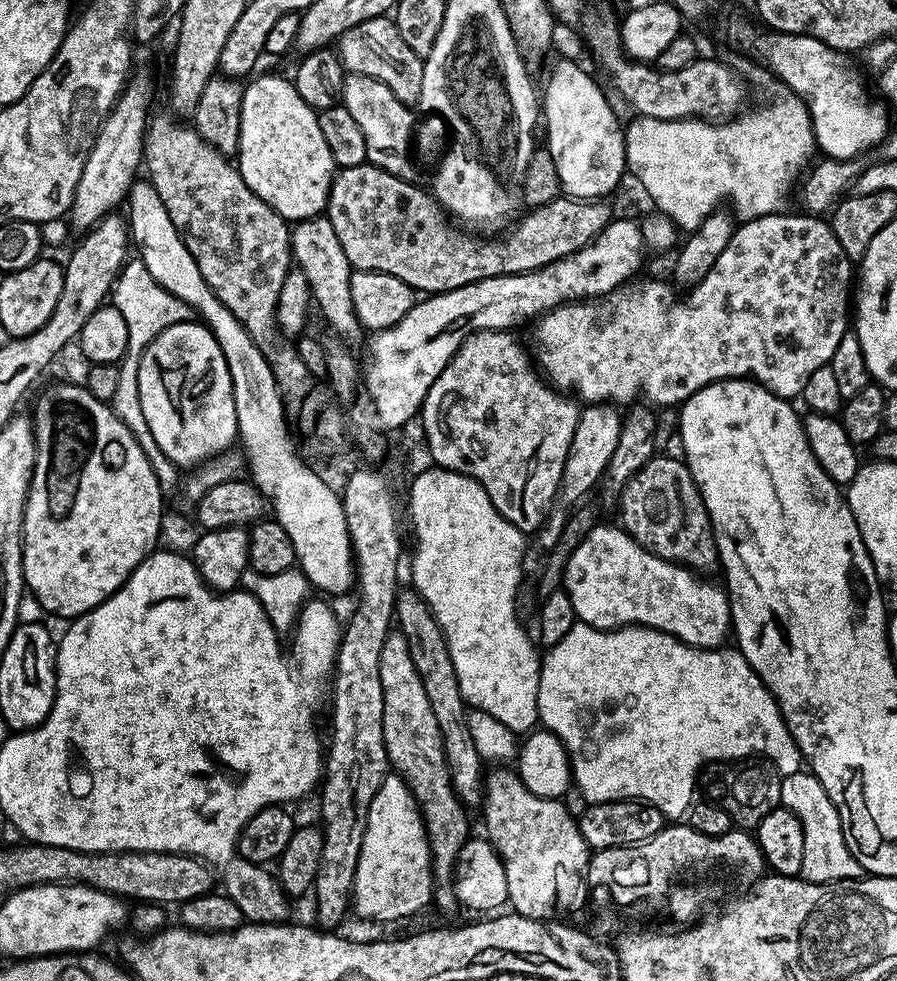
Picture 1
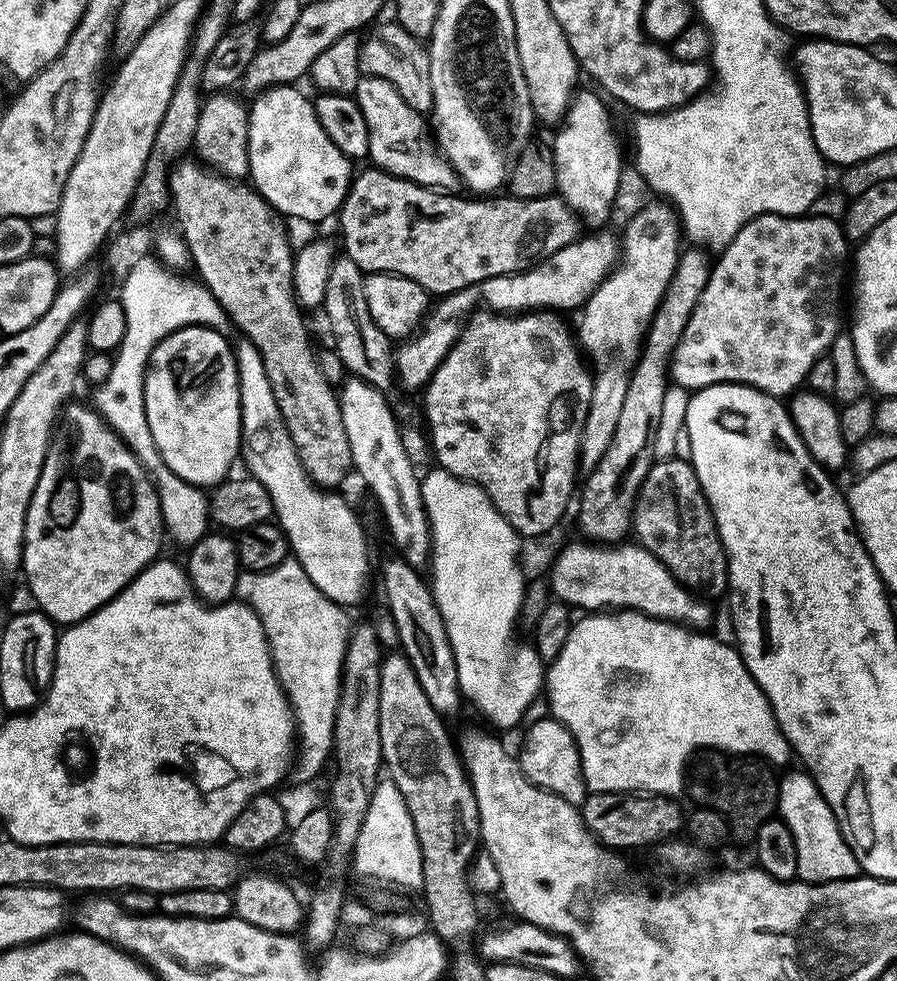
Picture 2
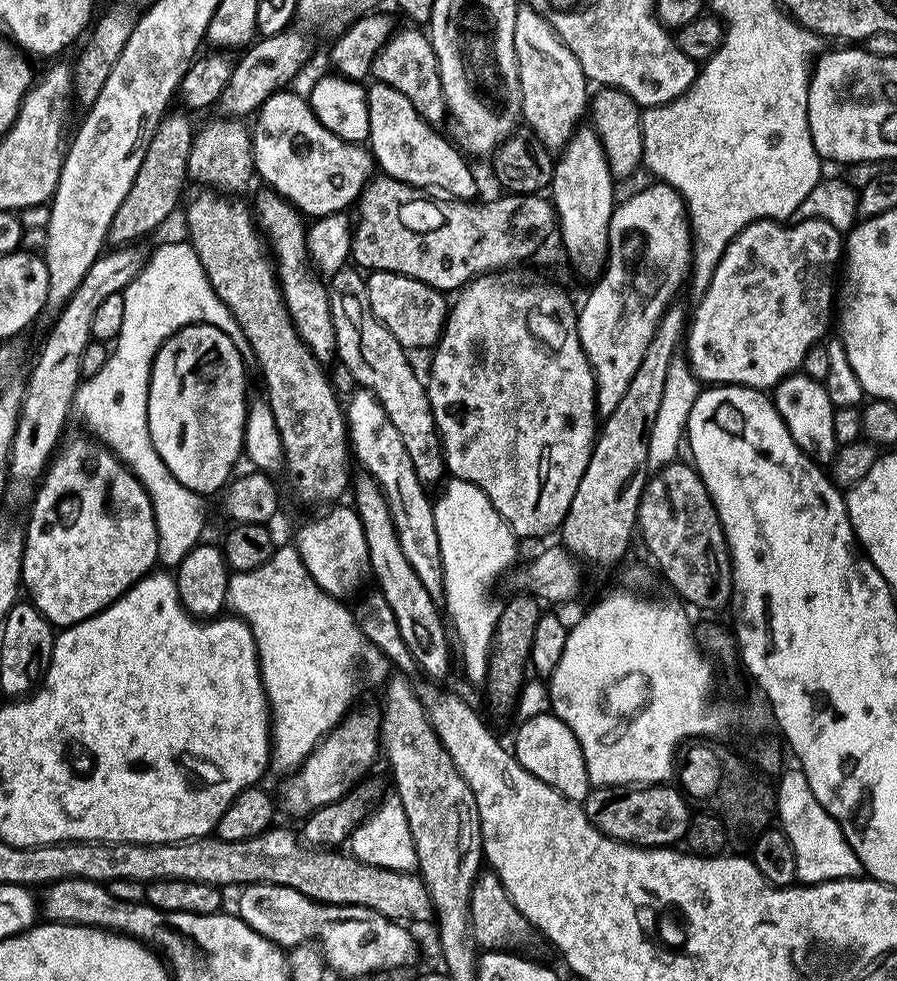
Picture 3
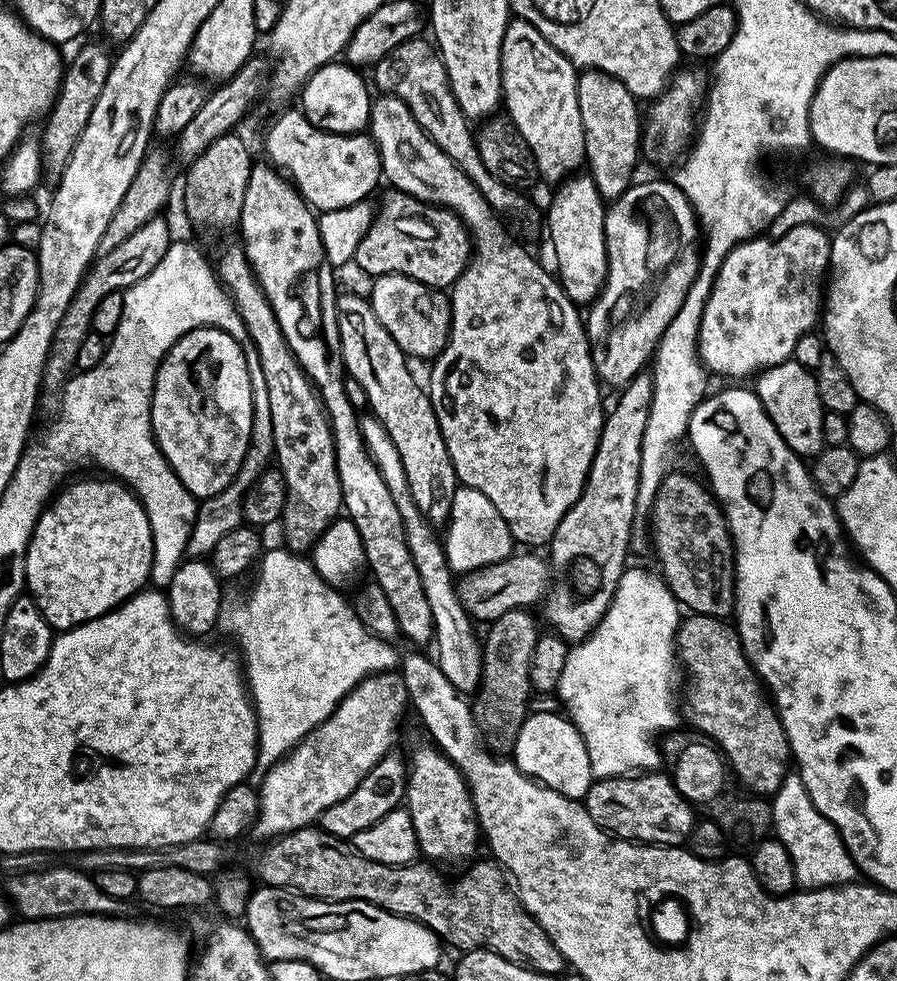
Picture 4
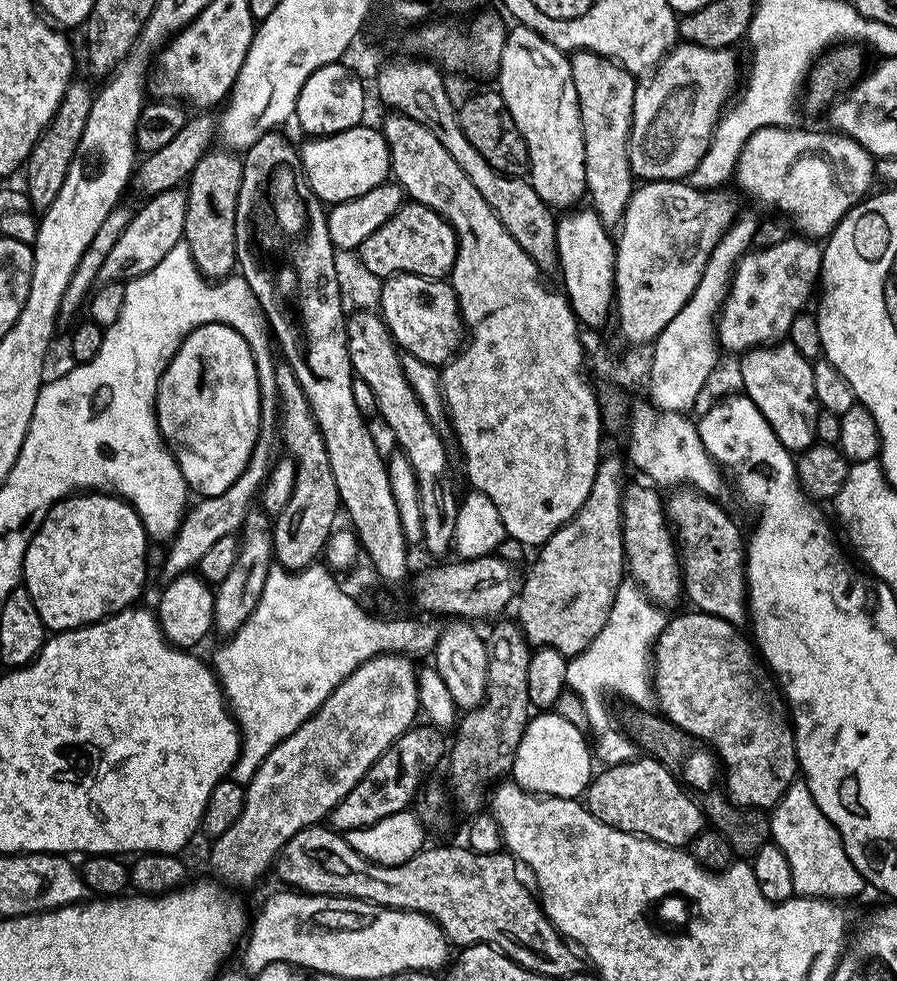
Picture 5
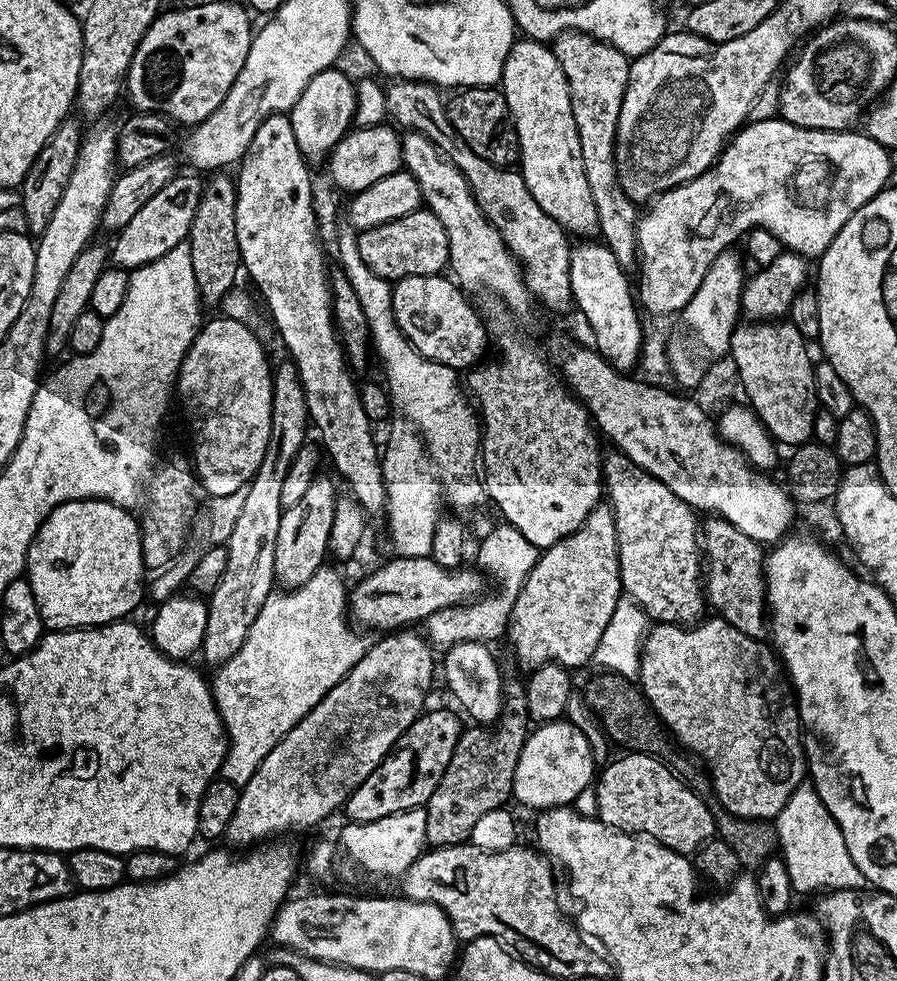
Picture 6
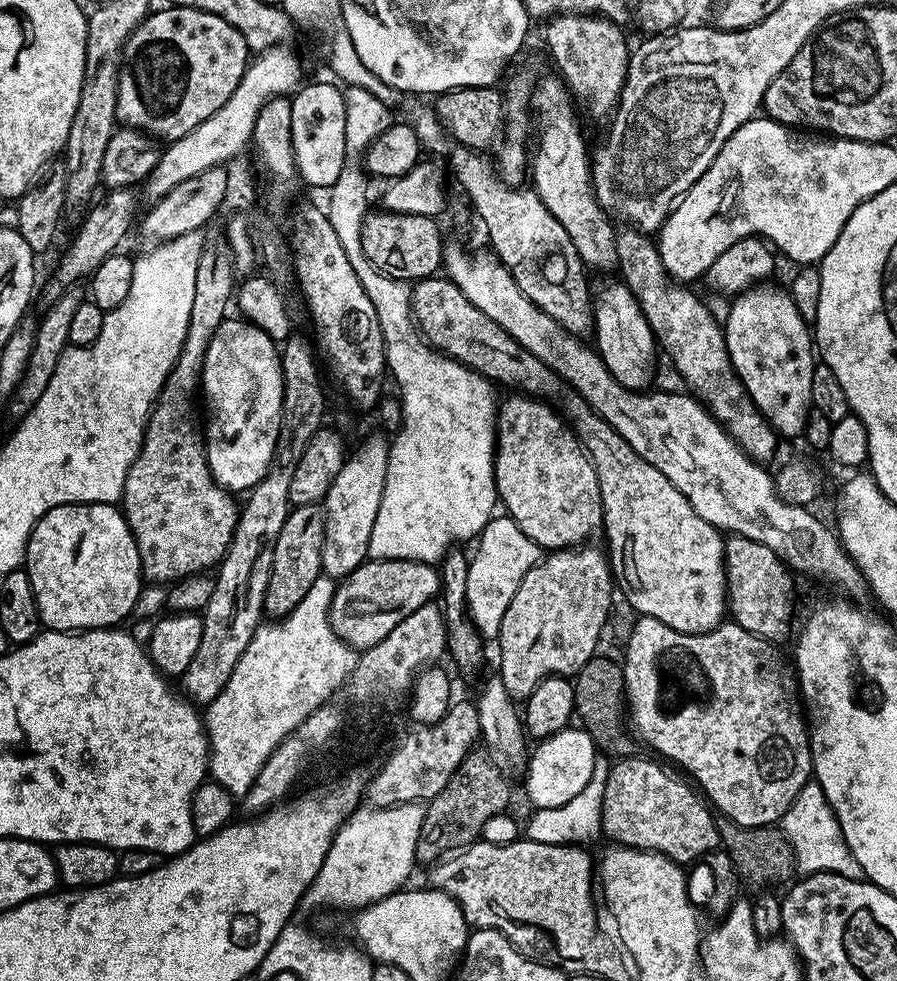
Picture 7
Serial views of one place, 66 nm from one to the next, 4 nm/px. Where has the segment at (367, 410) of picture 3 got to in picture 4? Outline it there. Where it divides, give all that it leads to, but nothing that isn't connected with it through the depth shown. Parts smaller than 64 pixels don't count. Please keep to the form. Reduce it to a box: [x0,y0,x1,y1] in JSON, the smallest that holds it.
[359,414,483,694]

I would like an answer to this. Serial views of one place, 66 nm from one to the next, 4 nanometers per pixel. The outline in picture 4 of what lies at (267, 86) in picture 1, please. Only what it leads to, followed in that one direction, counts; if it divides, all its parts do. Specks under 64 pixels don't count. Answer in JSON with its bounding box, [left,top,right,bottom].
[264,111,382,212]

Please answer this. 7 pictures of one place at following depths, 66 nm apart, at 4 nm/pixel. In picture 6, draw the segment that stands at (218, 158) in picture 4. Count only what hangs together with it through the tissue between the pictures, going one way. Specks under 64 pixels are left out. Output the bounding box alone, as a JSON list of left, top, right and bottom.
[188,174,241,305]

